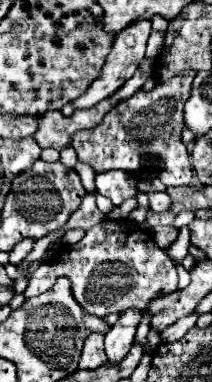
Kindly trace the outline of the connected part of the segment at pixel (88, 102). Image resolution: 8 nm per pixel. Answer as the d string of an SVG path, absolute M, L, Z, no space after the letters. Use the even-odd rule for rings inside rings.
M140 19L140 23L132 23L132 27L124 27L124 31L120 31L120 35L116 35L114 39L114 45L112 45L112 51L102 67L102 73L100 77L88 87L88 91L84 95L80 95L78 99L72 101L74 109L88 109L88 107L94 107L96 103L100 103L102 99L114 95L138 69L144 53L146 53L146 41L148 41L148 35L150 35L150 21L148 19Z

